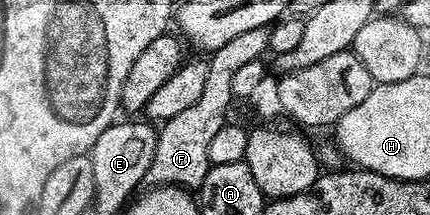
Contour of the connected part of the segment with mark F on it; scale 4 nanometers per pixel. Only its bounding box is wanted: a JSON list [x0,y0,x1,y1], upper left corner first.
[142,28,270,190]

